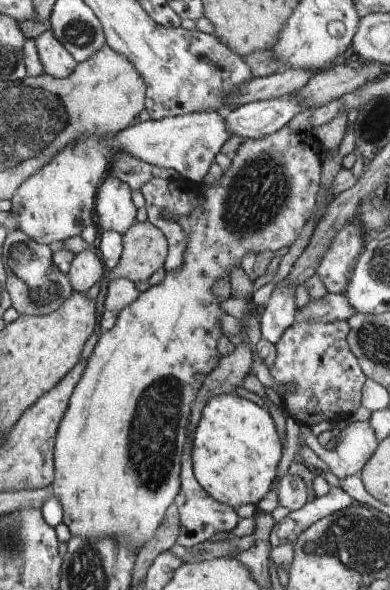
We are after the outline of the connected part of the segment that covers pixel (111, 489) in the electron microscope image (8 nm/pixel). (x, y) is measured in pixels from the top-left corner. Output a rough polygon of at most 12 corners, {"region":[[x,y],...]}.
{"region":[[282,127],[201,184],[184,265],[100,332],[56,433],[62,522],[140,549],[180,493],[243,257],[321,161]]}

